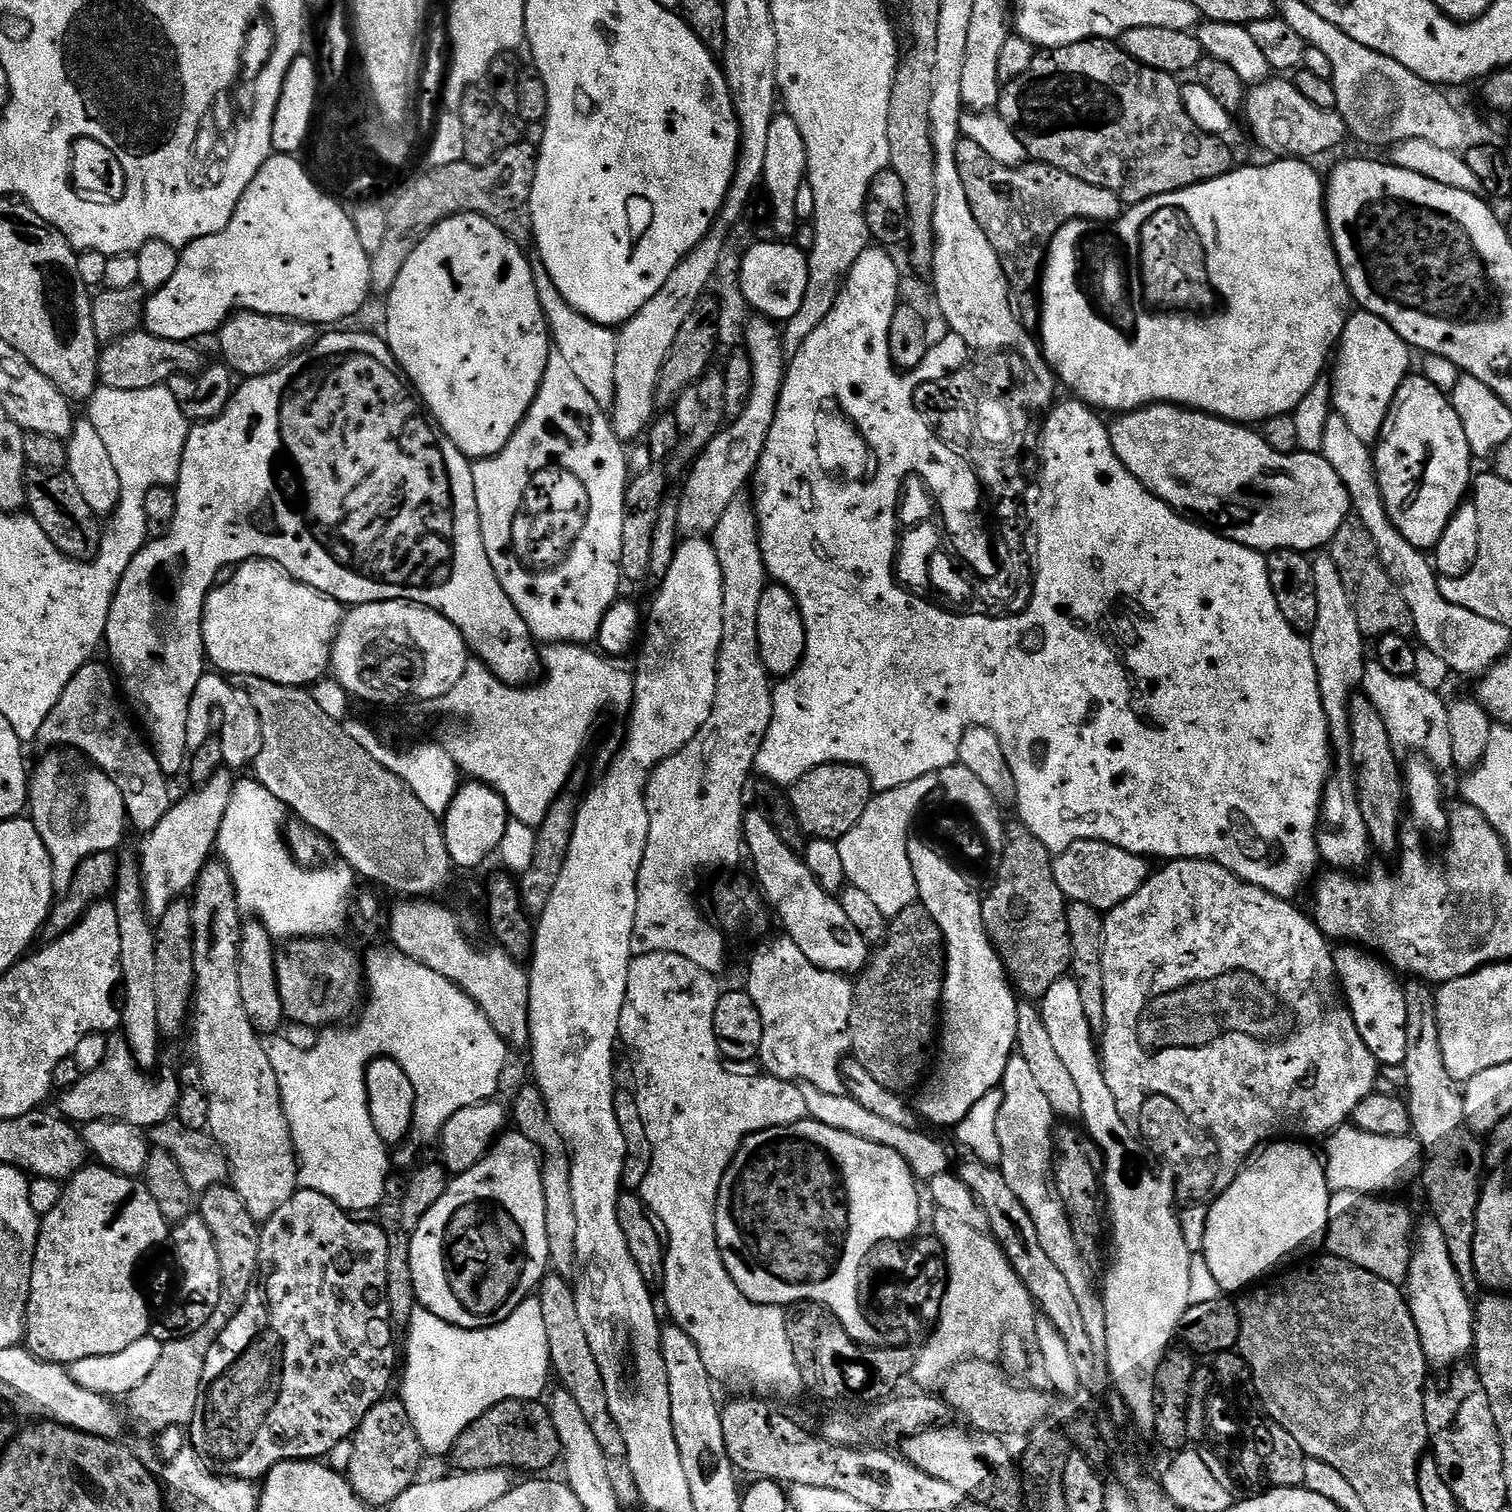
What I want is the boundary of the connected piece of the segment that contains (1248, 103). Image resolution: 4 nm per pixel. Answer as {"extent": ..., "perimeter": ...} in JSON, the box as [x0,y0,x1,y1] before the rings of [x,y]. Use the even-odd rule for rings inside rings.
{"extent":[1242,78,1346,158],"perimeter":[[[1288,78],[1269,79],[1267,82],[1253,87],[1247,93],[1242,116],[1248,119],[1248,124],[1252,127],[1252,136],[1265,148],[1271,155],[1276,158],[1313,158],[1312,156],[1320,156],[1323,152],[1328,152],[1331,148],[1336,148],[1343,142],[1346,137],[1346,129],[1344,120],[1340,117],[1339,112],[1335,110],[1321,110],[1318,106],[1314,106],[1310,102],[1306,102],[1306,98],[1302,98],[1302,94],[1298,94],[1295,83]]]}

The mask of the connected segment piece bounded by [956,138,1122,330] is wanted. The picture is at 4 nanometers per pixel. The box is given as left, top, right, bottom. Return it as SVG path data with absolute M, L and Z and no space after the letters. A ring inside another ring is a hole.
M960 139L956 144L956 165L962 178L962 186L966 186L966 198L970 198L970 210L974 210L974 218L978 218L978 226L990 238L990 246L1000 255L1002 270L1008 283L1010 310L1014 310L1014 318L1024 328L1036 330L1040 327L1040 302L1037 288L1040 283L1042 269L1046 259L1048 241L1060 227L1071 220L1094 220L1111 222L1120 219L1122 202L1118 194L1106 190L1102 186L1090 186L1090 182L1082 182L1082 178L1074 178L1074 174L1066 174L1066 170L1058 170L1049 164L1025 162L1018 168L1002 166L994 162L978 146L978 142Z

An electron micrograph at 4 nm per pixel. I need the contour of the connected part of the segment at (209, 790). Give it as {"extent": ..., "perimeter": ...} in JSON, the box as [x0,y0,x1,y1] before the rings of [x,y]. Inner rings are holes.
{"extent":[138,771,234,918],"perimeter":[[[231,771],[216,772],[208,782],[192,790],[196,792],[190,793],[185,800],[177,799],[166,814],[166,818],[162,818],[162,822],[158,822],[158,826],[154,826],[154,830],[143,837],[144,849],[138,853],[138,859],[140,878],[144,886],[144,904],[148,907],[149,917],[159,918],[162,914],[166,914],[168,907],[177,903],[178,898],[183,897],[180,895],[184,891],[187,893],[195,885],[200,871],[204,869],[216,848],[216,839],[220,833],[222,818],[226,818],[226,806],[230,802],[233,783],[234,776]]]}

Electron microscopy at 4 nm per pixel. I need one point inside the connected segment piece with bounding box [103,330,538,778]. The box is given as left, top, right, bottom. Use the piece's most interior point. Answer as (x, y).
(331, 466)

